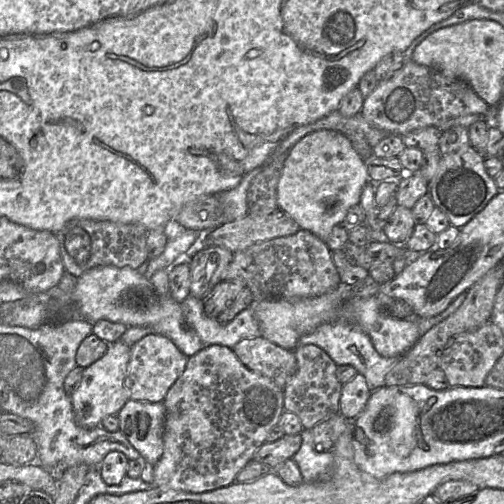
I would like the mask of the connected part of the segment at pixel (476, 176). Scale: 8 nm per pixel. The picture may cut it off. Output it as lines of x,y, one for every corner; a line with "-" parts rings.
471,145
462,147
457,152
441,155
437,171
429,181
428,193
434,205
445,213
451,225
459,229
499,191
495,179
486,172
484,160
481,153

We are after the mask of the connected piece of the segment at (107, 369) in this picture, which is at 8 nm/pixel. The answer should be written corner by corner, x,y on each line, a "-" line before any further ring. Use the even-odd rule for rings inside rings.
118,340
108,345
106,353
90,366
83,369
77,389
71,395
72,409
76,423
86,429
100,425
103,418
117,415
130,399
127,388
127,366
130,347

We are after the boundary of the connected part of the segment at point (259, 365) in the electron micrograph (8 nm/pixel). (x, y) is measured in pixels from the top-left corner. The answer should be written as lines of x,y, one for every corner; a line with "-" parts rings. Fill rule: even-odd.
262,336
243,339
231,349
248,369
270,378
282,389
297,370
294,350
286,350

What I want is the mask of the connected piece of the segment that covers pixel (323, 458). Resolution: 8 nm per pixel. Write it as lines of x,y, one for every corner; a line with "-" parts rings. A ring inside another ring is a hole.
304,428
300,435
301,447
292,459
300,469
303,482
311,483
328,478
334,465
332,451
318,452
316,450
312,429

